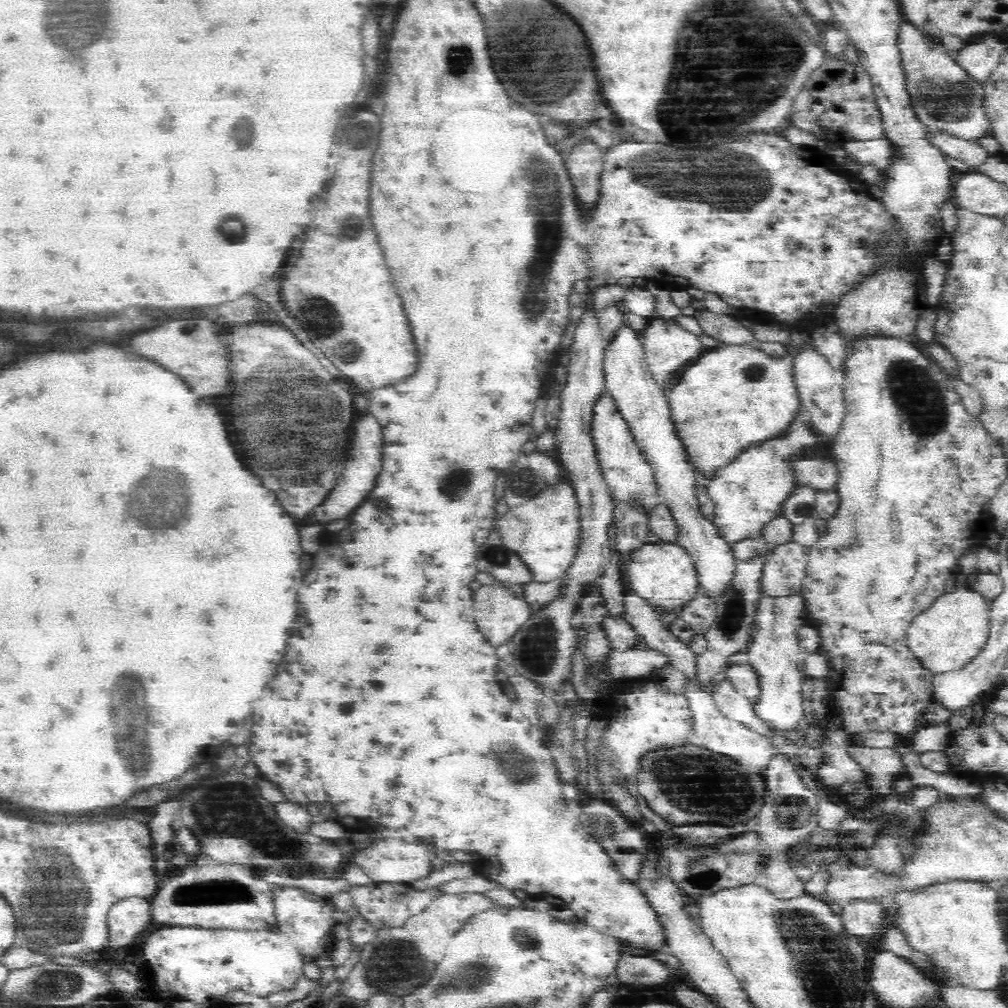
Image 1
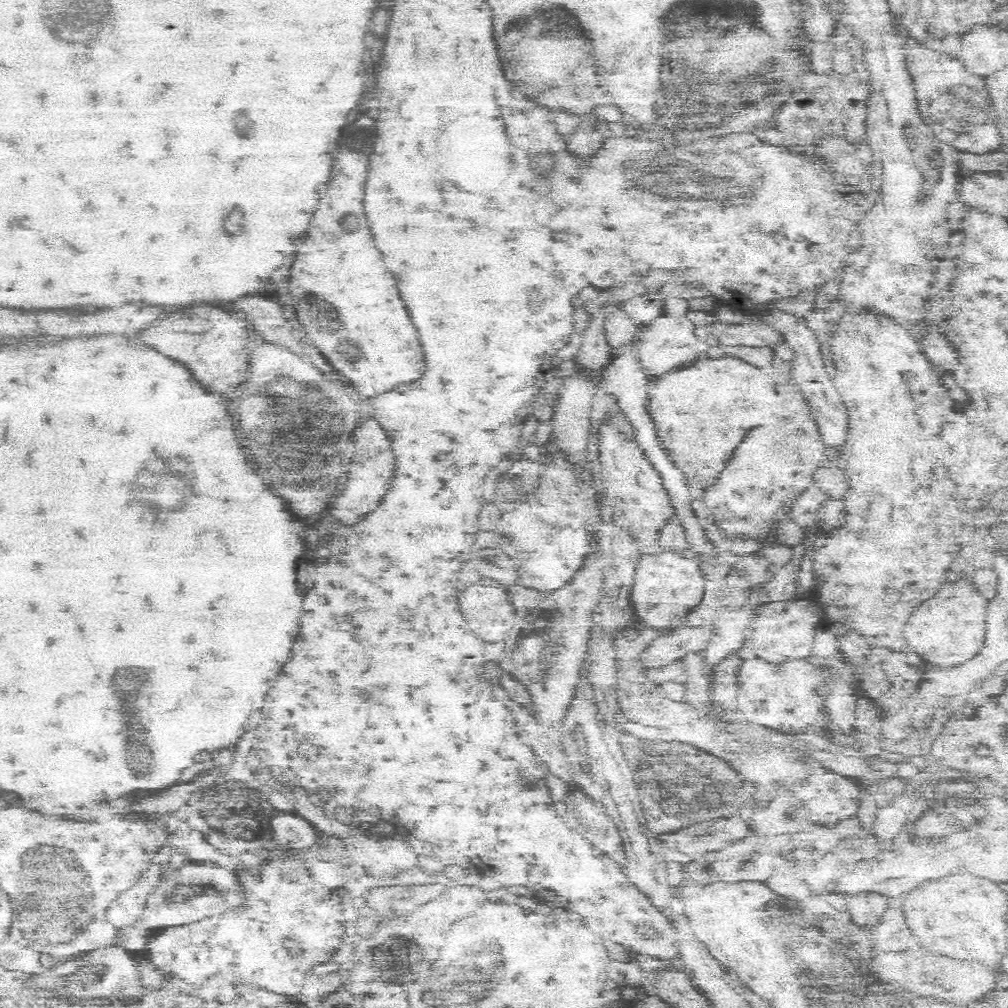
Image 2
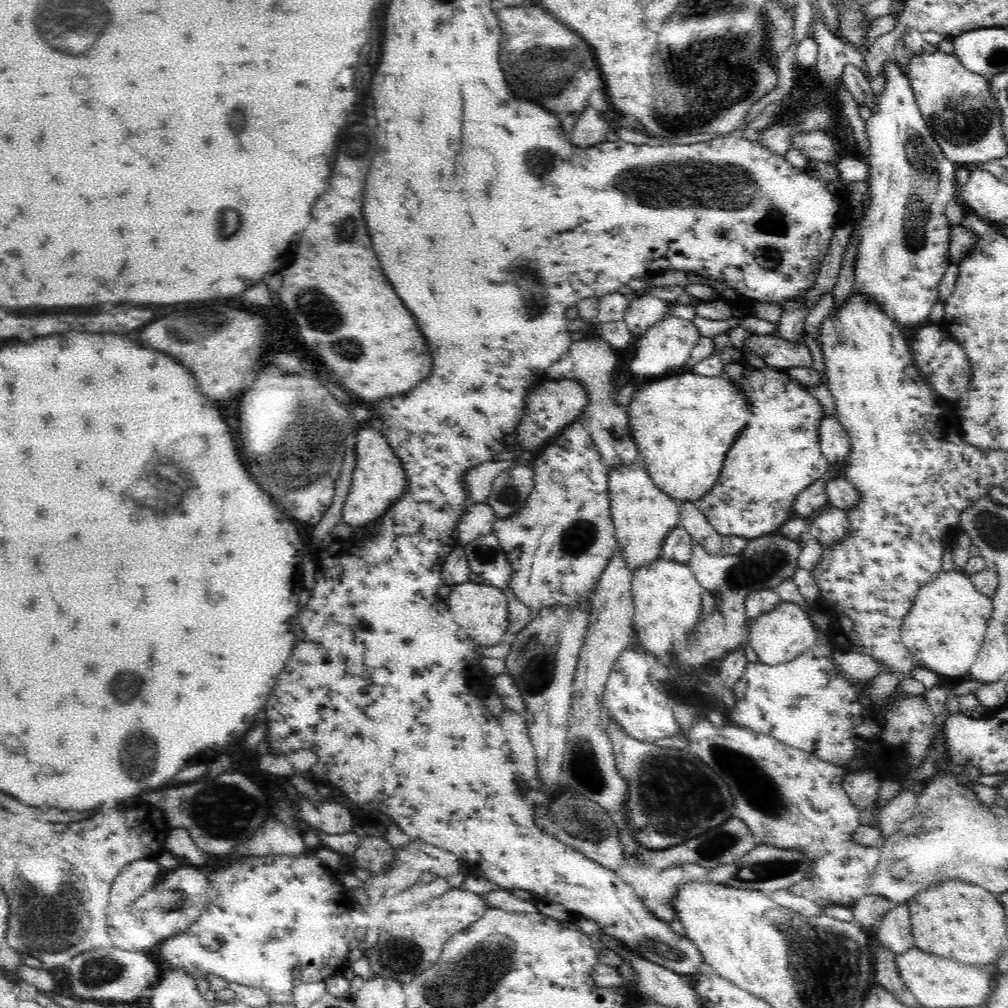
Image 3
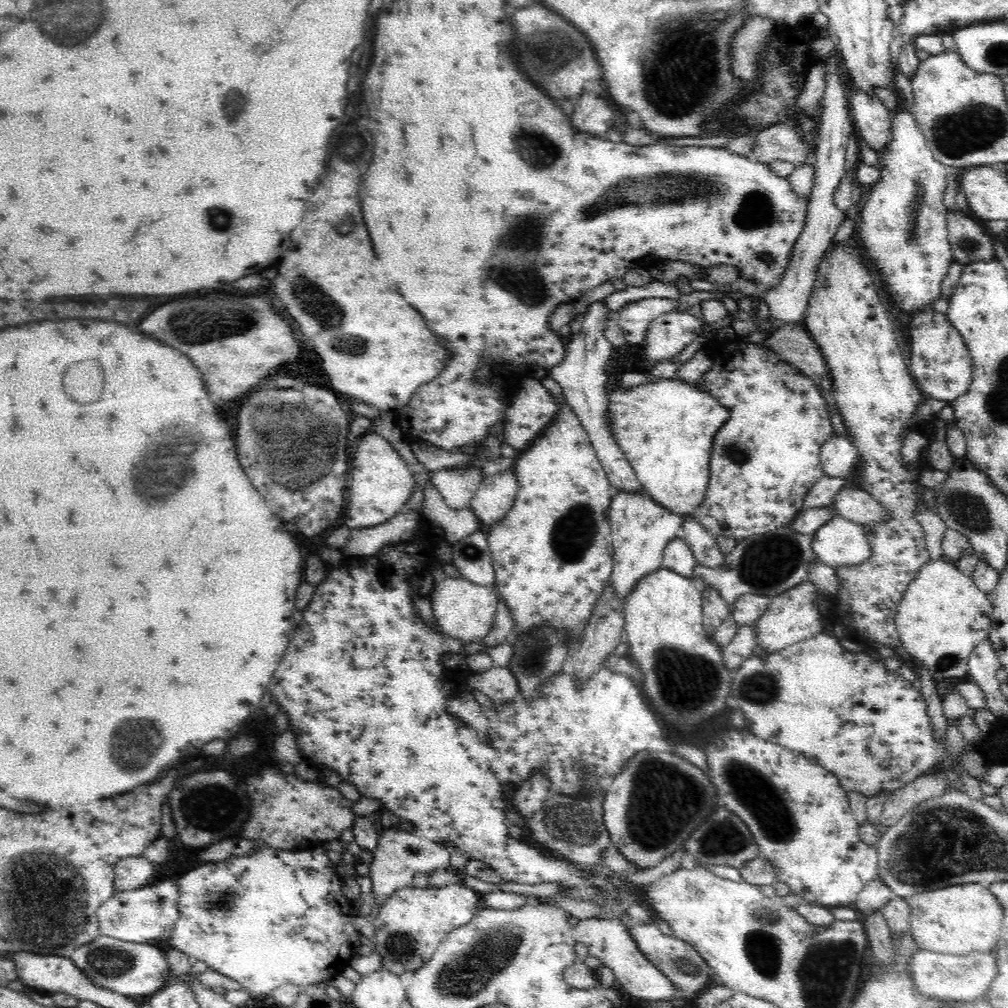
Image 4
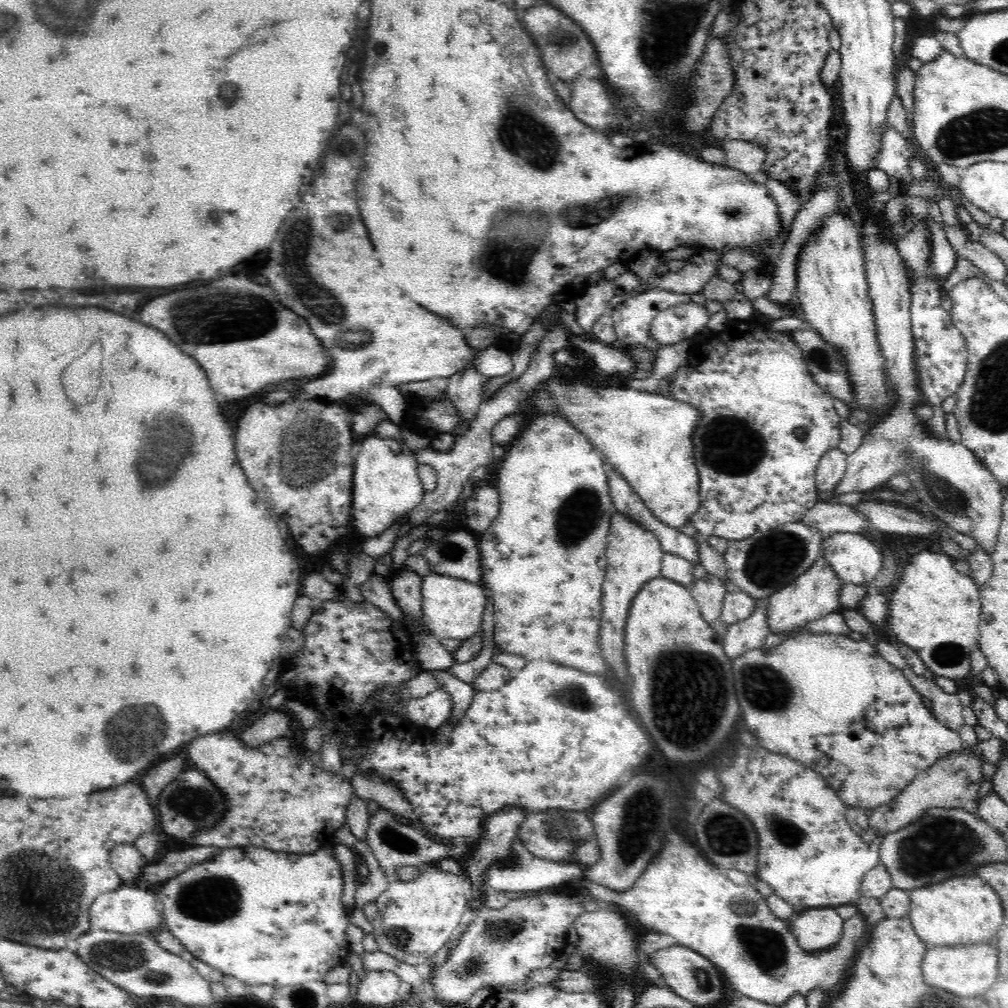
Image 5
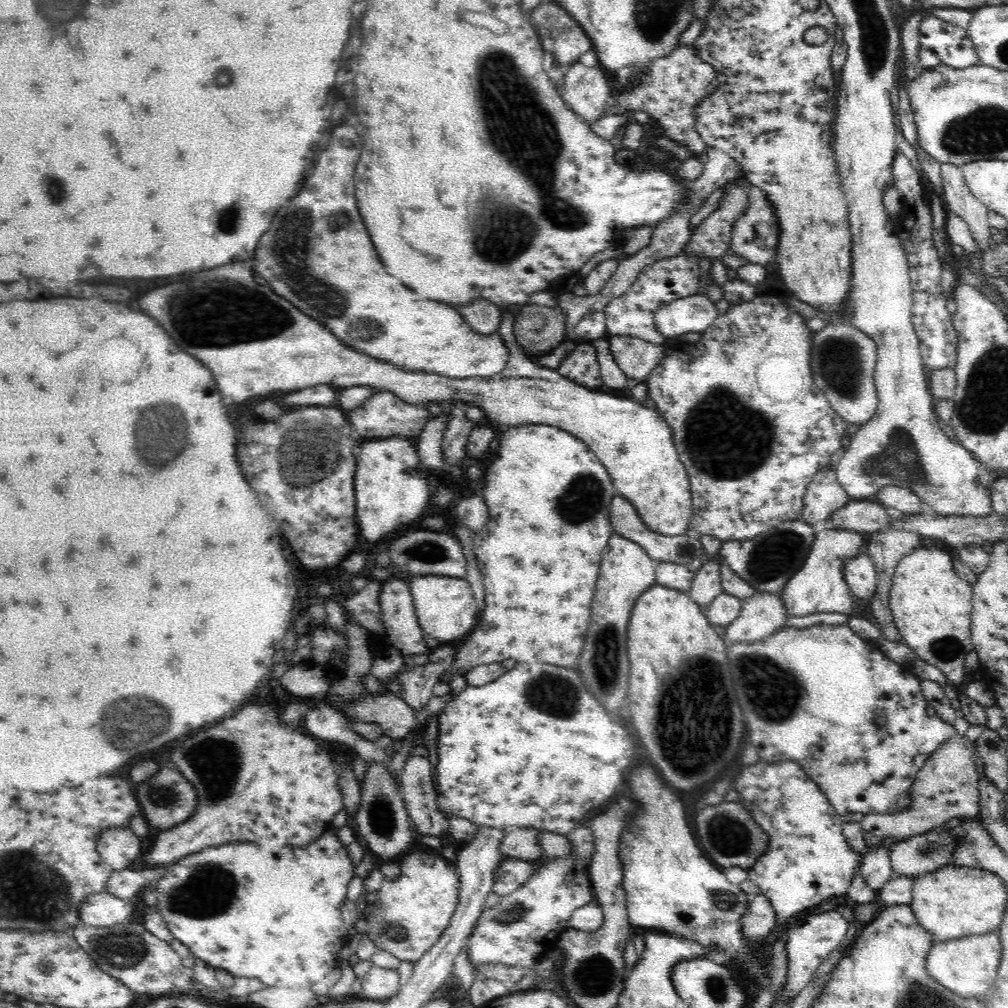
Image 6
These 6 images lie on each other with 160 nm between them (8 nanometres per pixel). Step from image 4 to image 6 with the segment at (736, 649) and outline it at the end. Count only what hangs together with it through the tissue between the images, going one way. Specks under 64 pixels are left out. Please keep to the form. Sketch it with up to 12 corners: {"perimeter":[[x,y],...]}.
{"perimeter":[[756,592],[725,626],[727,649],[782,629],[781,593]]}

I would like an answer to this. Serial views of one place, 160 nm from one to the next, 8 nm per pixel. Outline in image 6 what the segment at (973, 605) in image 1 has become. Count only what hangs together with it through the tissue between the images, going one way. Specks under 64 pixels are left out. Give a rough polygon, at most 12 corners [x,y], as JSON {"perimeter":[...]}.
{"perimeter":[[935,548],[906,554],[889,607],[902,642],[963,689],[972,588]]}

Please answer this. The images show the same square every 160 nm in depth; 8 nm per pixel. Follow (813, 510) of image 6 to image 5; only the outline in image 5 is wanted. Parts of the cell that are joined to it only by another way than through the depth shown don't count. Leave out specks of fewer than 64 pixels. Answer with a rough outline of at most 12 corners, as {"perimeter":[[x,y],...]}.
{"perimeter":[[828,450],[816,472],[818,500],[836,497],[835,488],[845,476],[848,455]]}

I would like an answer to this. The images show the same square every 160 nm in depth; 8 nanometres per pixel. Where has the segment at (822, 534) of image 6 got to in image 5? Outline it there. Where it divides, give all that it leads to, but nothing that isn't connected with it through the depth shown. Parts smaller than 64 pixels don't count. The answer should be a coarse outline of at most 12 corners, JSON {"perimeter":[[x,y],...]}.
{"perimeter":[[820,556],[767,598],[769,632],[790,634],[841,612],[838,578]]}

